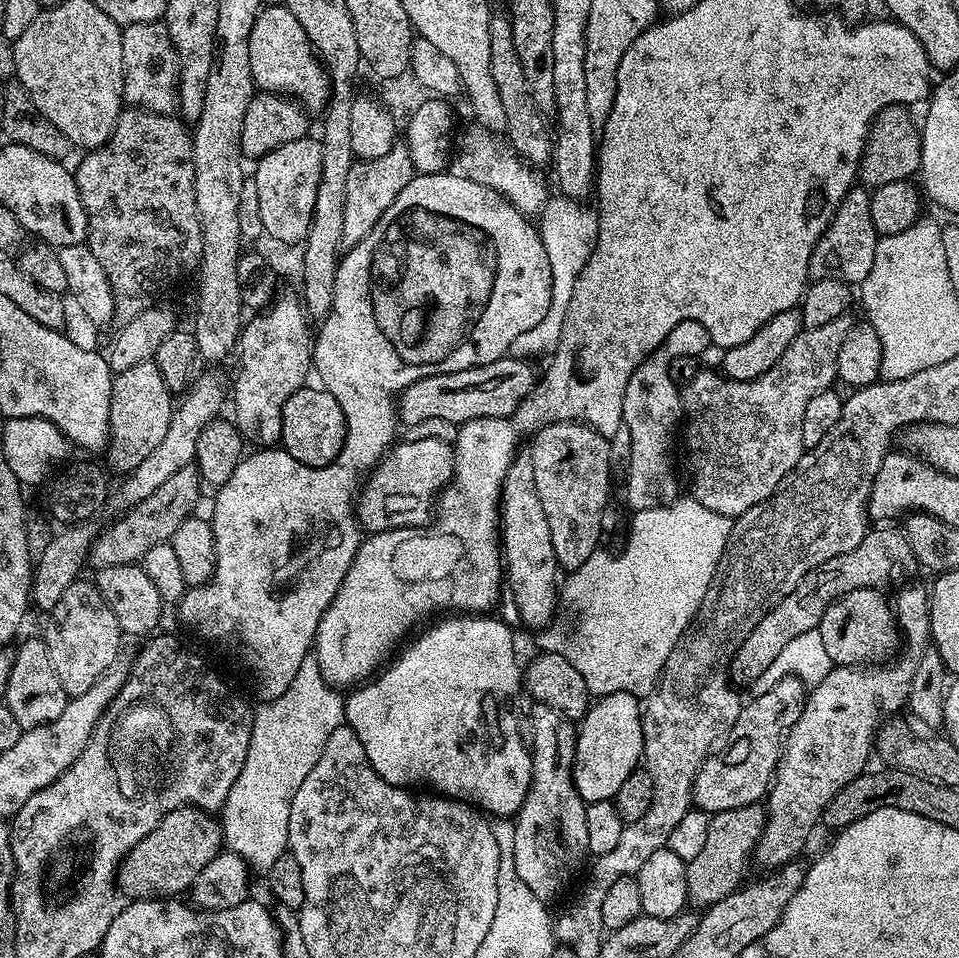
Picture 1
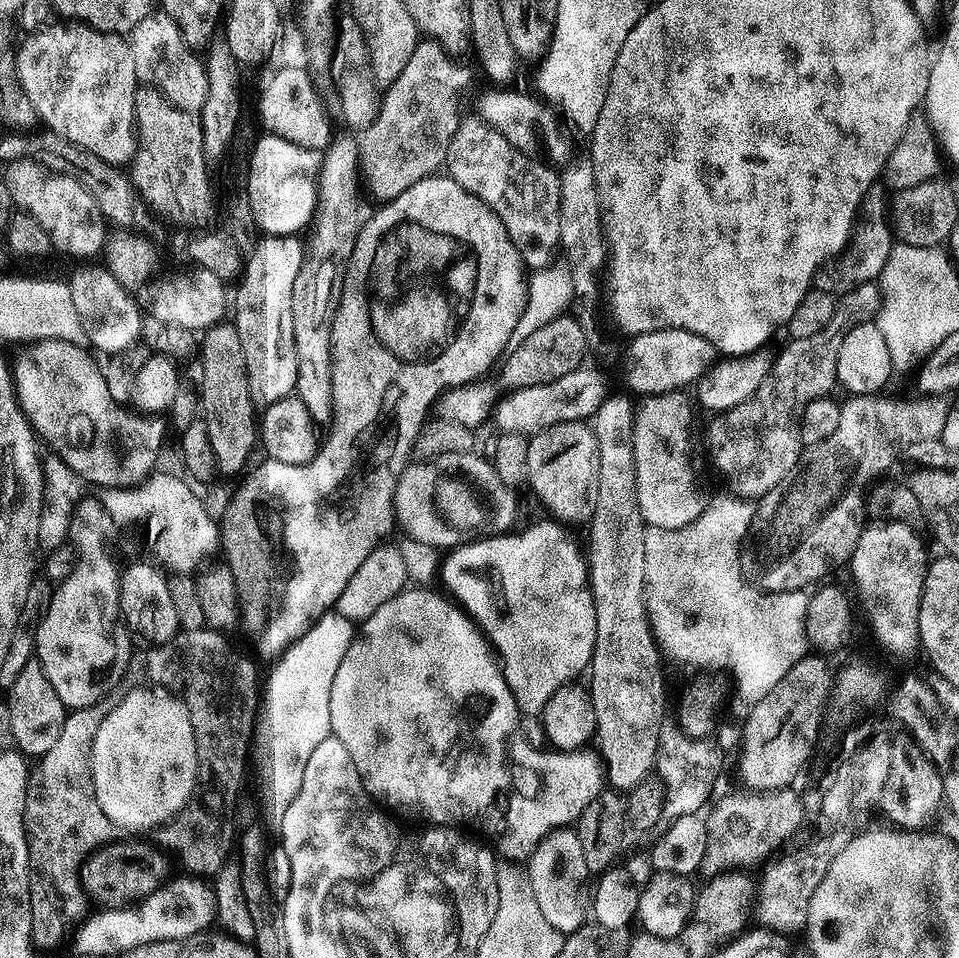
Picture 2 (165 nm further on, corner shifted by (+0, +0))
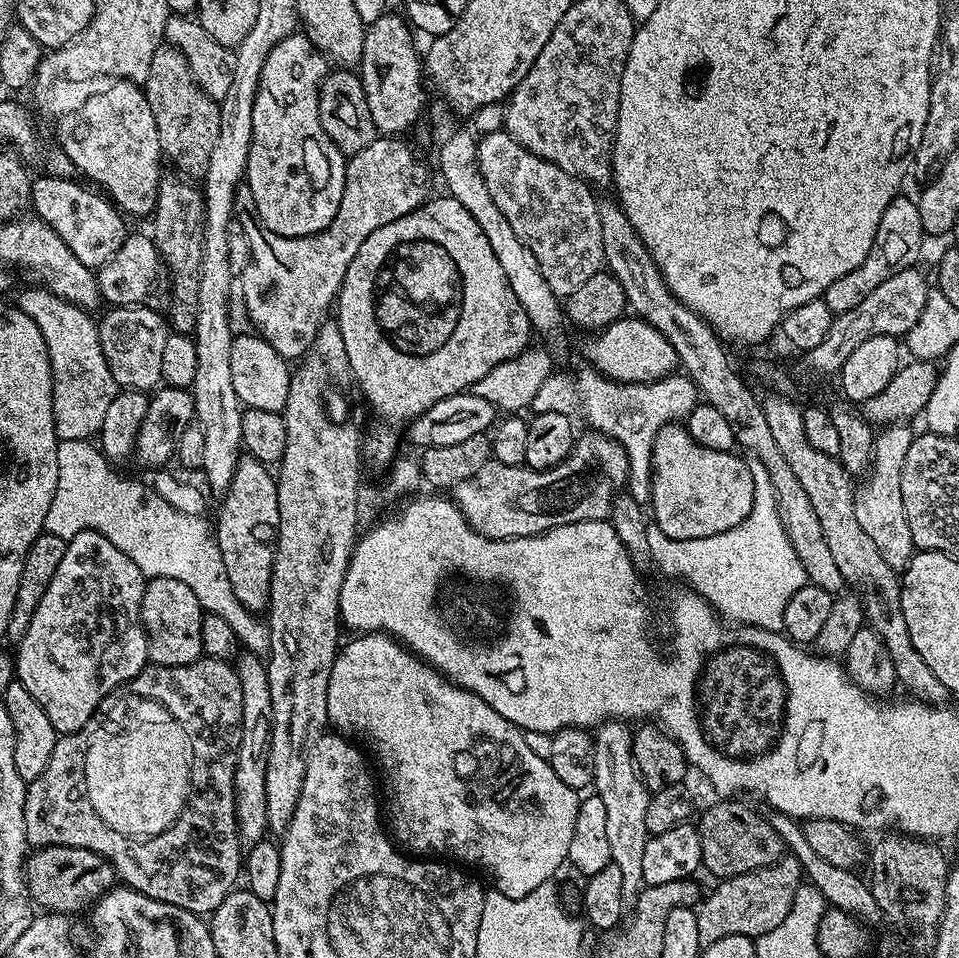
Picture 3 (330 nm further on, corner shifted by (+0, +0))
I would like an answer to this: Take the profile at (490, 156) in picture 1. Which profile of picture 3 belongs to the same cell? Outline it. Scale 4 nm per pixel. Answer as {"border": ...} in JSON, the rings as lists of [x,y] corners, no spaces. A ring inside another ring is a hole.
{"border":[[[503,130],[488,132],[482,138],[480,136],[476,154],[478,170],[494,205],[498,206],[498,210],[506,216],[506,221],[510,222],[511,229],[537,258],[541,274],[556,297],[566,298],[574,294],[574,290],[578,290],[582,282],[594,278],[594,274],[605,267],[598,197],[596,198],[597,193],[585,181],[566,174],[566,170],[550,160],[538,158],[538,154],[523,148],[514,137]]]}

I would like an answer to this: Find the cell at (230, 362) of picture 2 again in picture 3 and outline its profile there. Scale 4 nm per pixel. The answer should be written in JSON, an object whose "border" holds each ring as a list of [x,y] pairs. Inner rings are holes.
{"border":[[[241,455],[234,470],[234,478],[222,494],[221,500],[224,501],[221,502],[220,513],[216,516],[216,522],[214,521],[214,537],[218,550],[221,551],[222,562],[225,563],[231,587],[242,606],[255,614],[263,613],[268,607],[268,595],[272,590],[272,564],[276,561],[276,539],[280,529],[277,477],[273,473],[271,476],[268,472],[271,471],[253,456]]]}

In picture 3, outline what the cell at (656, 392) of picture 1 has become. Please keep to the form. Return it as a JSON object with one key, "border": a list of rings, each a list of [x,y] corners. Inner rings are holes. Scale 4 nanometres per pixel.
{"border":[[[669,422],[666,427],[660,429],[660,433],[654,438],[652,443],[652,455],[650,457],[650,465],[652,464],[652,512],[650,510],[651,519],[656,519],[659,535],[669,536],[675,540],[689,540],[690,538],[710,538],[711,536],[720,536],[726,530],[734,530],[746,517],[752,512],[754,506],[754,478],[752,477],[752,469],[749,461],[743,460],[742,457],[736,456],[735,451],[715,452],[706,446],[702,446],[697,440],[689,434],[687,427],[680,422]]]}

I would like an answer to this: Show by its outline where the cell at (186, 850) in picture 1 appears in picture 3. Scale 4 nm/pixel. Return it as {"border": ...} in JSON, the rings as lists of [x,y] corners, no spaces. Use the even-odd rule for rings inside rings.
{"border":[[[54,846],[37,848],[27,857],[24,865],[24,880],[28,883],[28,895],[37,909],[48,914],[73,914],[91,909],[96,901],[101,900],[111,888],[117,887],[118,875],[111,862],[92,848],[71,848],[70,846]]]}

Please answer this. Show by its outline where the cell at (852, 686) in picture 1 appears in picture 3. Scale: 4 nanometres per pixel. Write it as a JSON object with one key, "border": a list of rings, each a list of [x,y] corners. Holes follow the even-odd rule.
{"border":[[[888,426],[872,441],[870,471],[855,485],[855,517],[859,525],[878,546],[878,553],[892,569],[902,570],[911,562],[916,543],[906,522],[906,506],[902,502],[902,462],[906,462],[906,450],[910,450],[914,432],[908,426]]]}

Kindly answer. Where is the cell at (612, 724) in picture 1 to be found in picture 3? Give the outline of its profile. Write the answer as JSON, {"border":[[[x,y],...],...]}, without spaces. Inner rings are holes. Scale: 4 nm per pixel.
{"border":[[[382,632],[360,634],[352,639],[356,640],[350,641],[348,645],[345,643],[337,651],[336,661],[330,670],[328,719],[331,727],[337,733],[348,738],[355,737],[365,749],[372,748],[377,762],[384,767],[384,776],[388,779],[386,824],[390,829],[391,839],[405,853],[415,854],[420,858],[444,858],[444,855],[449,852],[454,859],[461,860],[461,862],[456,861],[461,865],[481,864],[492,875],[492,880],[496,883],[493,884],[495,891],[506,894],[506,898],[514,898],[515,900],[526,898],[526,894],[530,894],[530,890],[538,890],[538,886],[549,883],[553,879],[552,875],[560,867],[565,867],[568,859],[570,837],[574,835],[574,822],[578,818],[581,802],[577,789],[566,786],[566,782],[562,782],[562,778],[558,778],[558,774],[554,774],[554,770],[548,765],[547,760],[538,758],[538,754],[533,754],[526,747],[524,732],[517,724],[502,718],[502,714],[498,714],[498,710],[494,710],[489,704],[482,702],[482,698],[478,698],[478,694],[465,688],[459,688],[448,677],[431,668],[420,657],[412,655],[399,640]]]}

